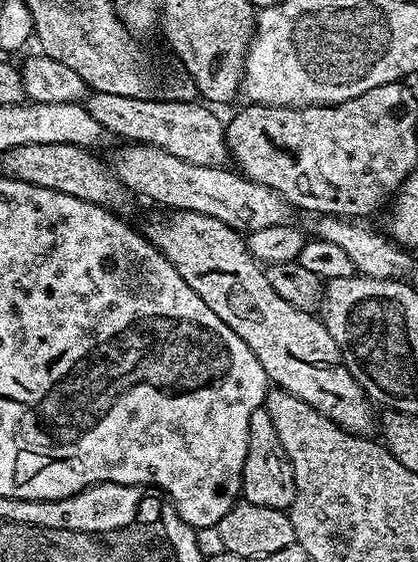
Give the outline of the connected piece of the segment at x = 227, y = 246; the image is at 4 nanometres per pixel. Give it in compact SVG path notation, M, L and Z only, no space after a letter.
M177 209L162 214L164 216L152 221L142 229L148 242L155 247L186 279L190 291L226 323L254 351L258 363L262 363L262 371L266 371L269 382L273 386L290 391L302 403L310 403L314 411L326 415L334 424L346 431L368 435L374 429L373 402L361 385L350 375L346 363L342 359L342 351L338 351L338 343L330 339L330 331L326 331L323 320L316 313L307 313L282 299L274 287L270 287L270 279L266 279L261 262L257 261L248 251L247 240L226 223L214 219L210 215L202 215L194 211Z

